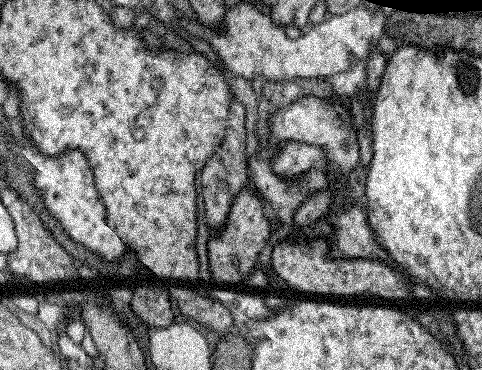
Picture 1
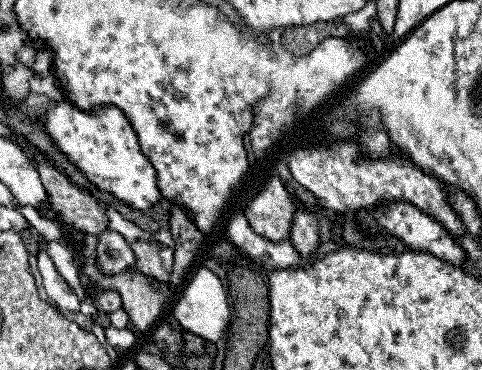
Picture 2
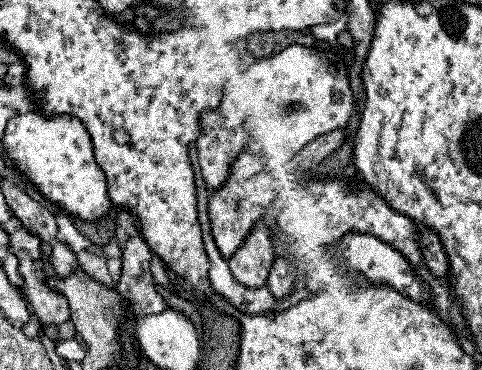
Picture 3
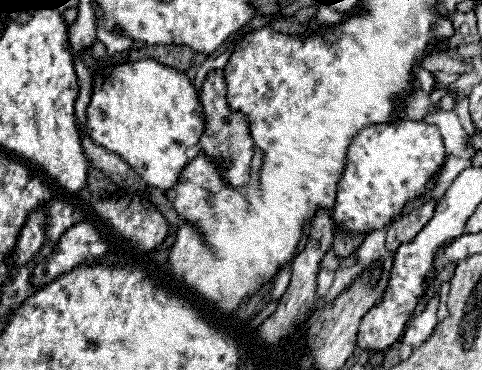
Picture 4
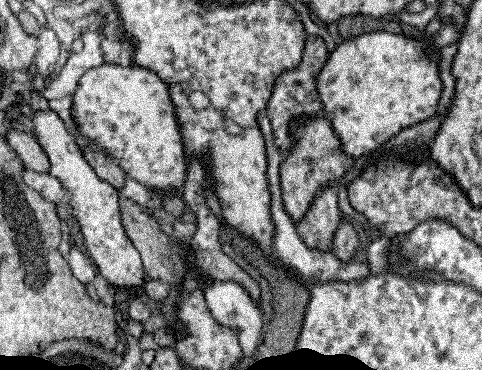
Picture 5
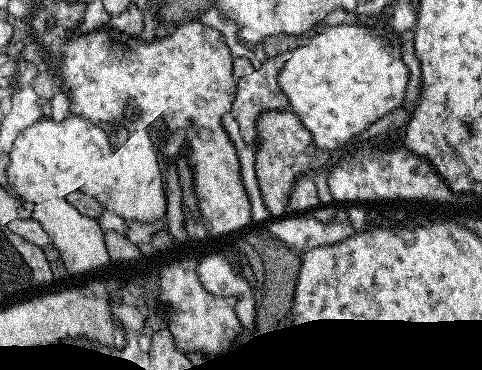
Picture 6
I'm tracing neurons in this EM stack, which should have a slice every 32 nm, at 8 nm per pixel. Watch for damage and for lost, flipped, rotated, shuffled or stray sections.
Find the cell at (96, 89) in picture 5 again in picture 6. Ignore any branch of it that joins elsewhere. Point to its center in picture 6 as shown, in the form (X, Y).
(67, 167)

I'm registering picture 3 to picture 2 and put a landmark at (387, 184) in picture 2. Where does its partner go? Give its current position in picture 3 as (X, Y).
(357, 221)

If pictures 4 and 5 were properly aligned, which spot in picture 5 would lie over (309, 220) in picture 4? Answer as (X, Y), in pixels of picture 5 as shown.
(208, 178)

